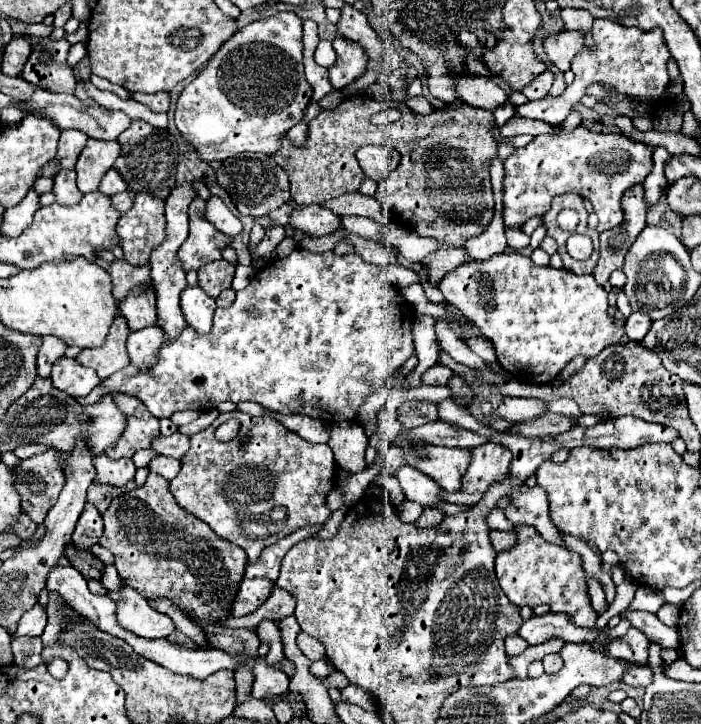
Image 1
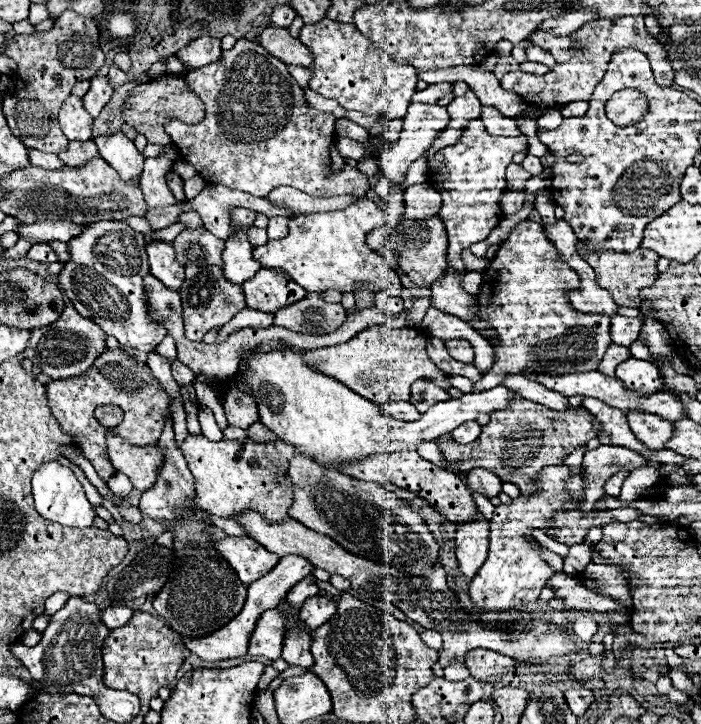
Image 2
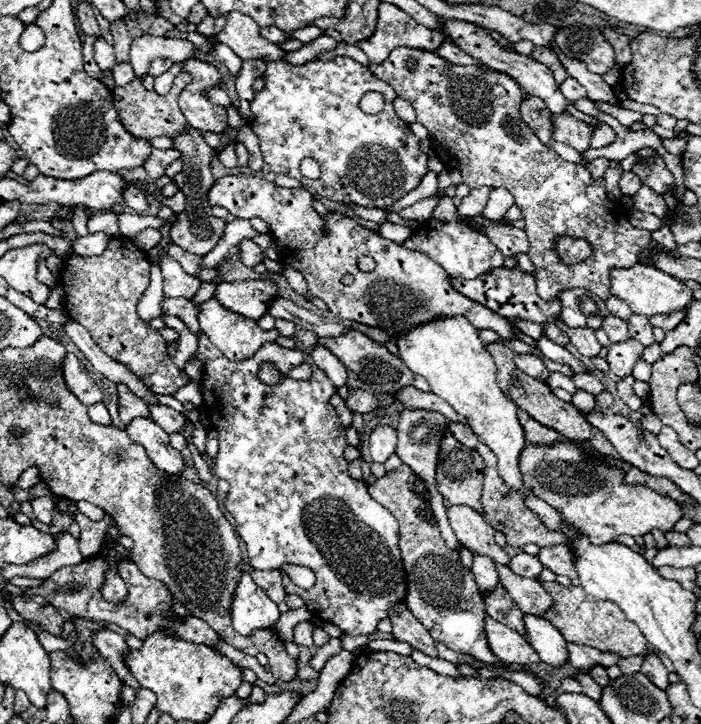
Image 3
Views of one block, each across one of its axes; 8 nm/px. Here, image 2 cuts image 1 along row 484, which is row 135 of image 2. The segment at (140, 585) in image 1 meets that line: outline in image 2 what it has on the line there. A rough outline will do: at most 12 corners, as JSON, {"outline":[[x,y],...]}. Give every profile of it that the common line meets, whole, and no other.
{"outline":[[176,74],[128,92],[124,124],[168,146],[168,120],[198,124],[202,100]]}

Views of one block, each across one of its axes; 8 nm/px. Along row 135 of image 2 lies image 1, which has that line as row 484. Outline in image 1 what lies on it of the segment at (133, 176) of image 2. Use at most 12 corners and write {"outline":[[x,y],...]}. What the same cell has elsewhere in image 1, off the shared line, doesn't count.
{"outline":[[94,456],[94,482],[124,486],[134,478],[130,458]]}

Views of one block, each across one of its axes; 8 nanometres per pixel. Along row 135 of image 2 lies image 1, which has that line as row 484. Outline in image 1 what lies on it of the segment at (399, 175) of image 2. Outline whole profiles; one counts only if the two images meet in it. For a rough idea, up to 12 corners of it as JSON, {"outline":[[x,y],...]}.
{"outline":[[412,466],[394,472],[408,500],[436,506],[440,486]]}

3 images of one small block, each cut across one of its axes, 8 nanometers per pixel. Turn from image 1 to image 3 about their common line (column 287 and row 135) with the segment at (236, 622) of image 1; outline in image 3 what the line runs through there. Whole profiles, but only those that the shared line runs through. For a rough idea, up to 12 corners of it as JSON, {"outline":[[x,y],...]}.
{"outline":[[572,103],[568,112],[594,128],[590,148],[604,148],[616,140],[608,124],[580,112]]}

